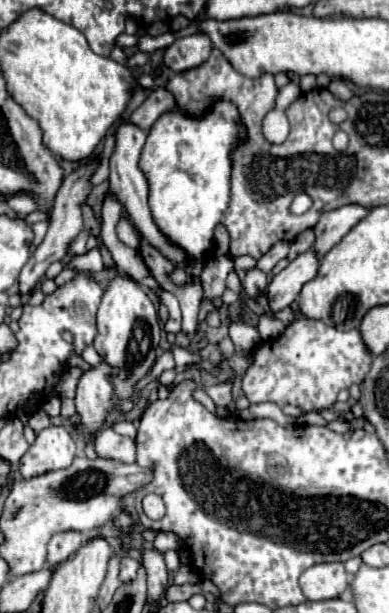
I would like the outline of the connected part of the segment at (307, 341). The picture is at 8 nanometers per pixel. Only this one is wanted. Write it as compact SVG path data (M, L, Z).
M297 315L279 339L261 345L253 353L253 365L243 375L243 393L251 403L273 401L277 405L297 405L305 411L329 409L341 389L361 383L371 367L373 357L365 349L357 329L337 331L321 321Z

